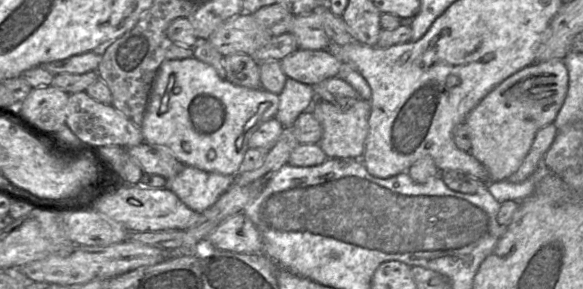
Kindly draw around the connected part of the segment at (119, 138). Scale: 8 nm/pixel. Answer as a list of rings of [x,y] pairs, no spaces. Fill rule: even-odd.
[[[85,91],[69,94],[66,125],[82,141],[101,146],[117,145],[130,148],[144,142],[139,126],[115,109],[112,104],[102,104]]]

